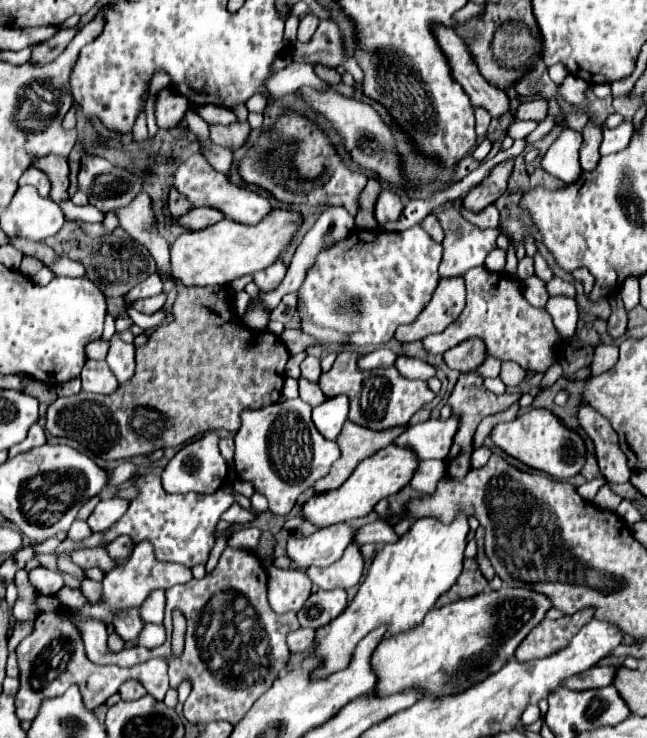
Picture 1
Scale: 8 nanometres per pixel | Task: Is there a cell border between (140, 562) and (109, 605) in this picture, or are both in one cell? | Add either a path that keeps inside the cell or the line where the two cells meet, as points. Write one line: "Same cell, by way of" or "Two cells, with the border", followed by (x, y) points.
Same cell, by way of (126, 580)

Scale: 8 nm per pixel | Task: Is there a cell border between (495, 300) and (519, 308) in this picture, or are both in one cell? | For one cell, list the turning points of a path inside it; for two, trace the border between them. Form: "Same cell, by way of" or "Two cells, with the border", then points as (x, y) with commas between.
Same cell, by way of (510, 292)

